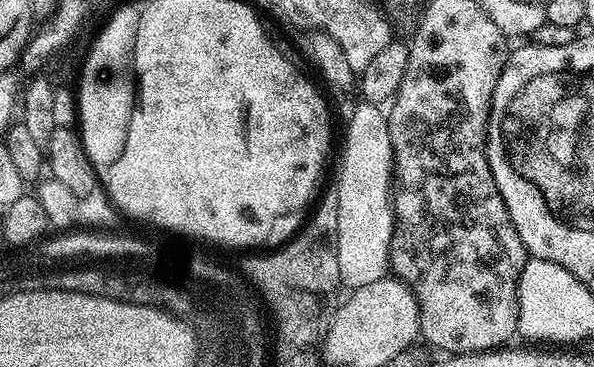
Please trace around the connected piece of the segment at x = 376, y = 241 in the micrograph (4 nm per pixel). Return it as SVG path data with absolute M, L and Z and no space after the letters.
M360 103L360 106L352 113L352 118L348 121L348 130L344 133L344 158L340 161L340 178L334 181L334 188L338 191L338 200L340 200L340 264L344 270L344 278L356 284L364 284L366 281L372 281L373 277L382 280L389 276L390 266L388 263L389 243L392 242L392 227L394 224L394 214L390 204L390 178L393 176L394 166L392 164L392 144L388 134L388 119L385 110L378 105Z

